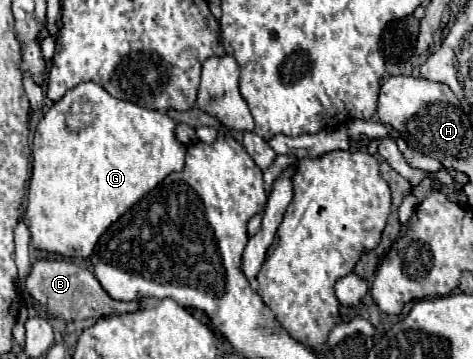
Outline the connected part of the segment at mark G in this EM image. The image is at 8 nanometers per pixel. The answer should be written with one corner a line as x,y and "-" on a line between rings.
79,83
55,101
39,121
33,139
33,171
27,209
23,213
37,251
87,259
99,237
141,197
169,173
185,167
185,145
175,137
175,123
167,113
151,111
111,97
97,83

